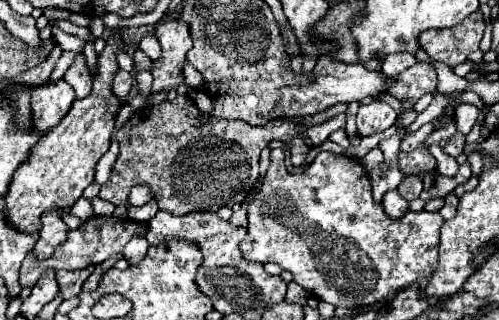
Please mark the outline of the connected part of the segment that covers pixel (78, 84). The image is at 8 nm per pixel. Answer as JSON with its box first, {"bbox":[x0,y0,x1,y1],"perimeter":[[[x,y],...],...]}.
{"bbox":[63,51,93,99],"perimeter":[[[81,51],[75,55],[75,61],[73,61],[73,65],[67,69],[67,73],[65,73],[63,79],[75,89],[77,99],[83,99],[85,95],[89,95],[93,81],[91,81],[91,73],[89,73],[85,55],[83,55]]]}

